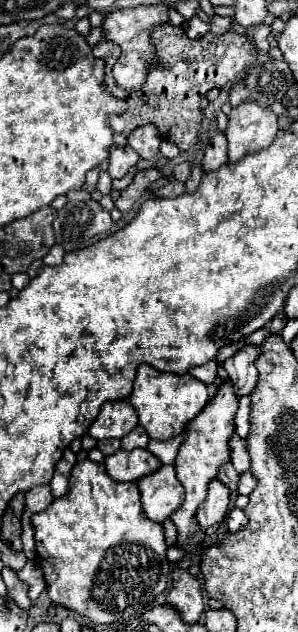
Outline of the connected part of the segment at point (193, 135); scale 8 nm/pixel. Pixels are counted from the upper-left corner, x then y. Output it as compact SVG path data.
M172 24L156 26L152 38L158 54L153 62L155 68L150 72L146 86L134 98L128 98L128 102L132 102L128 104L128 112L122 116L112 116L110 126L114 132L128 136L134 128L146 122L154 122L166 140L172 140L180 150L190 152L200 138L204 116L200 110L200 100L212 88L224 88L228 82L234 82L246 68L256 62L258 50L246 36L236 32L222 36L208 32L198 40L190 40L184 34L184 28Z

